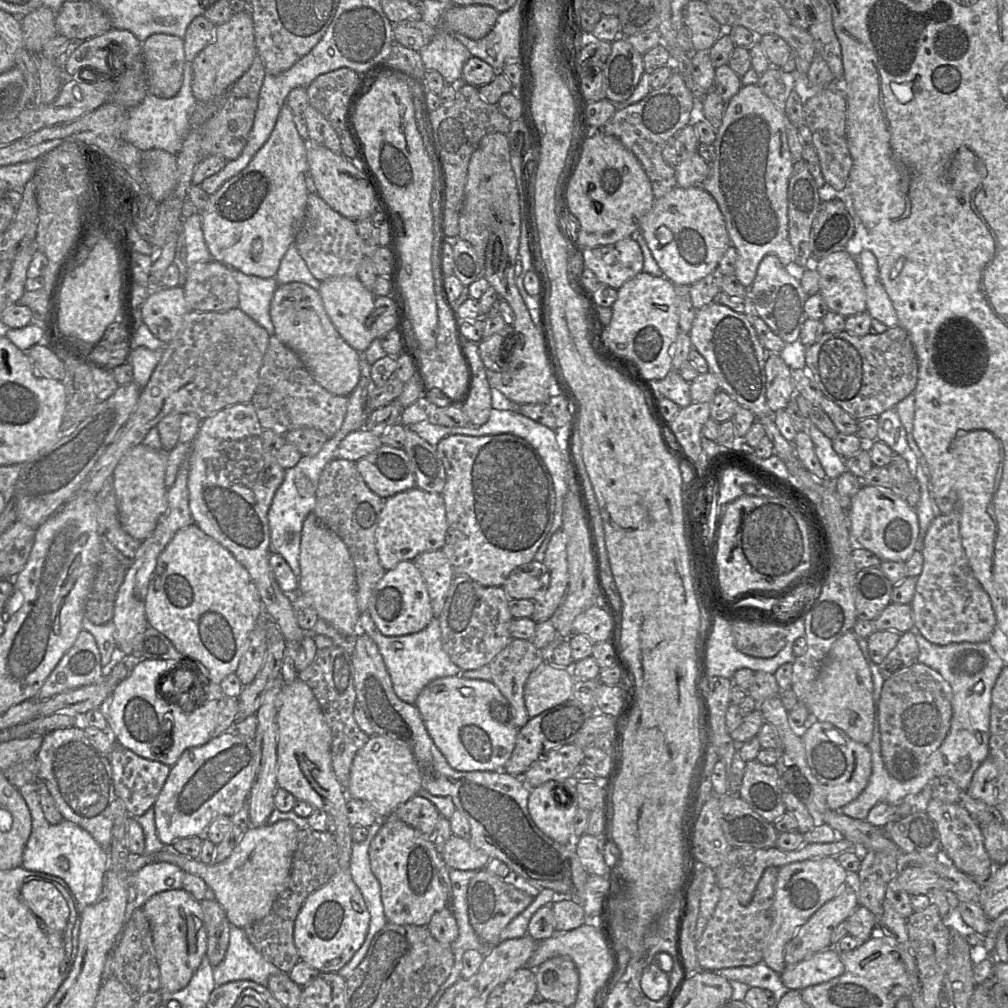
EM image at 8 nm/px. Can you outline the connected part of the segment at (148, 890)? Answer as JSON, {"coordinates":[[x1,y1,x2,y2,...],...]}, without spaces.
{"coordinates":[[168,862,149,863,130,874,128,884,135,888,136,898,127,903,123,928,130,920,132,913,142,908,155,894,182,889,184,874,181,868]]}

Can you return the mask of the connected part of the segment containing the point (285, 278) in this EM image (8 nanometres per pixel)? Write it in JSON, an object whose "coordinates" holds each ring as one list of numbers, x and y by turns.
{"coordinates":[[292,244,287,249,281,259,275,279,279,285,291,282,300,282,315,290,319,289,321,283,310,273,295,244]]}

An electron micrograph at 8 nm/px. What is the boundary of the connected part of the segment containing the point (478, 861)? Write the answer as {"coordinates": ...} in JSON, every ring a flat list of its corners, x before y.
{"coordinates":[[452,835,444,844,440,855,449,869,478,871,485,868,491,858,473,848,469,840]]}

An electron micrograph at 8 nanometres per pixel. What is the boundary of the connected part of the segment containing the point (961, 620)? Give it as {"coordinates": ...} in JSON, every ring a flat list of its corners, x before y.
{"coordinates":[[954,505,949,514,936,516,930,524,922,548,923,570,910,603,914,630,939,646,989,642,997,627,991,600,974,577,962,546,960,517,961,510]]}

